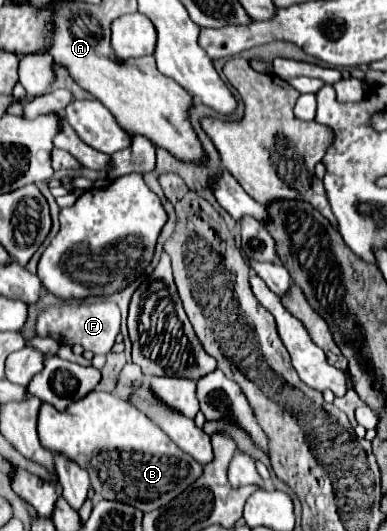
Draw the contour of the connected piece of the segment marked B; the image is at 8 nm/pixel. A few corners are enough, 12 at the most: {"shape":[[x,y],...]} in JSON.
{"shape":[[91,390],[41,404],[43,448],[143,512],[203,474],[141,410]]}

